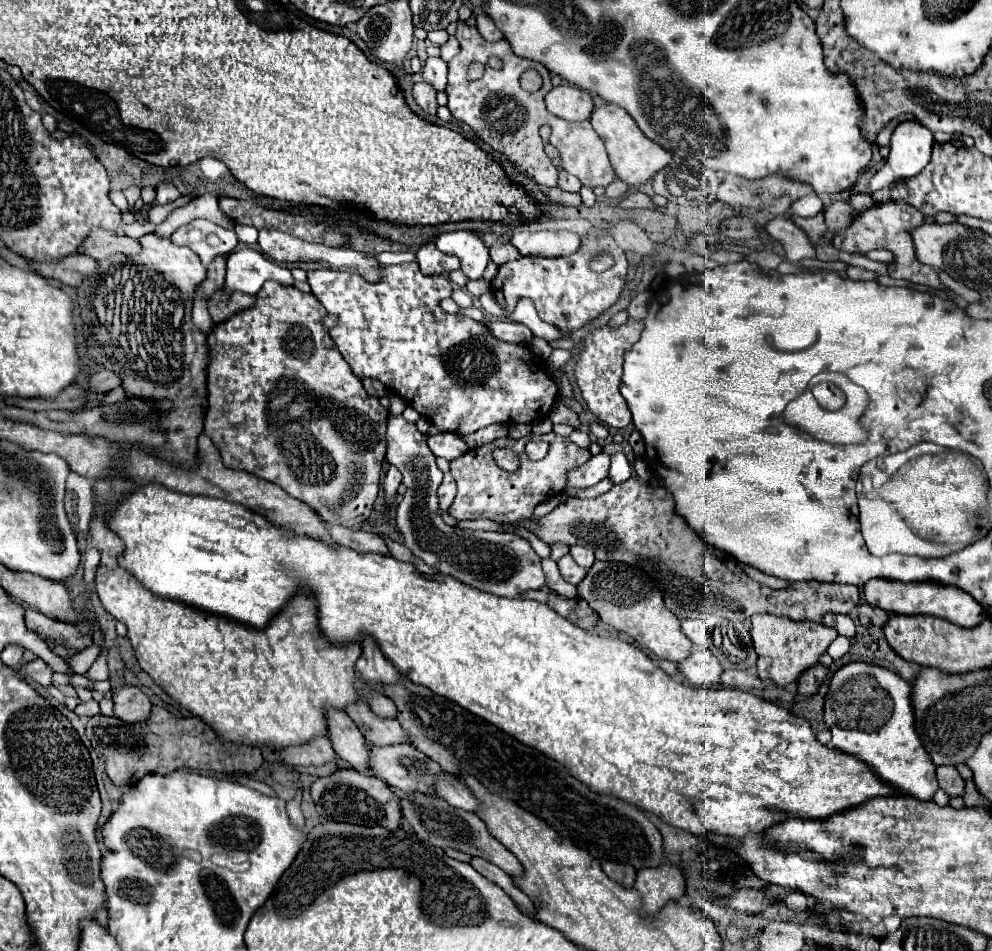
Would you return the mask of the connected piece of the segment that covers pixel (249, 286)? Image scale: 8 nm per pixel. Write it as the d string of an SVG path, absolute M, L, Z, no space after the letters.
M242 248L228 256L228 274L226 274L228 292L240 290L256 294L256 288L262 288L266 280L276 280L284 286L294 284L294 278L288 268L268 260L266 256L254 252L252 248Z

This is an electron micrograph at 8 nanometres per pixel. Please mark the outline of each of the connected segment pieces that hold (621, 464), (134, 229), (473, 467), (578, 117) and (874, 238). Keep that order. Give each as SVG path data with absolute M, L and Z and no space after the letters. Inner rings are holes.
M614 454L612 456L612 464L610 464L610 480L614 484L622 484L632 476L632 468L626 460L624 454Z
M135 221L132 224L126 224L124 226L124 232L126 236L134 239L138 239L142 237L144 234L154 232L155 229L156 229L156 225L152 223L147 223L142 225L137 221Z
M550 432L548 436L542 436L542 440L546 440L550 444L550 450L546 454L546 458L534 462L526 456L524 446L526 442L530 442L530 438L520 438L520 440L512 440L512 438L498 438L492 440L484 446L478 446L470 452L466 452L466 456L460 456L458 460L450 462L450 470L452 476L458 484L458 494L452 502L452 506L448 508L450 516L456 520L476 520L476 518L488 518L494 522L502 522L502 524L510 524L516 520L524 520L530 518L536 504L544 502L548 496L552 496L556 490L564 490L566 486L566 478L568 472L582 466L592 454L580 446L576 446L570 438L558 436L554 432ZM498 446L510 446L518 452L520 456L520 470L516 474L508 474L504 470L500 470L496 466L496 462L492 460L492 450Z
M560 84L546 94L546 108L554 116L560 116L564 120L582 122L590 118L594 110L594 102L586 90L580 90L568 84Z
M902 202L876 204L870 210L858 214L854 224L848 230L842 230L842 232L834 234L832 244L838 250L858 252L858 254L864 254L864 252L876 250L876 248L890 250L894 254L894 260L888 264L888 274L892 278L908 278L908 280L918 282L918 284L926 284L926 286L932 286L932 288L942 288L940 280L938 280L938 272L932 270L932 268L924 268L918 262L916 252L914 252L914 242L912 242L912 234L910 232L924 222L922 218L924 218L922 212L918 212L910 204L902 204Z

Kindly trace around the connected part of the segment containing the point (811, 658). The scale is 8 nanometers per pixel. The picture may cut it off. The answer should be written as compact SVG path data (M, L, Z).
M754 614L750 620L752 620L752 630L750 630L752 640L758 652L758 676L762 680L770 678L774 680L774 684L780 686L796 682L798 674L814 666L818 662L818 656L824 654L830 642L838 636L834 628L810 620L794 622L786 616L774 616L774 614Z

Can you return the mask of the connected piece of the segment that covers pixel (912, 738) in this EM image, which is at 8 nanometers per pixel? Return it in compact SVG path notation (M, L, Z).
M850 662L832 674L828 692L824 696L824 722L830 726L834 748L868 762L884 782L890 782L902 794L910 794L918 800L930 800L938 790L936 766L932 764L926 748L922 746L922 740L918 740L914 730L914 706L910 692L912 684L892 668L868 662Z

